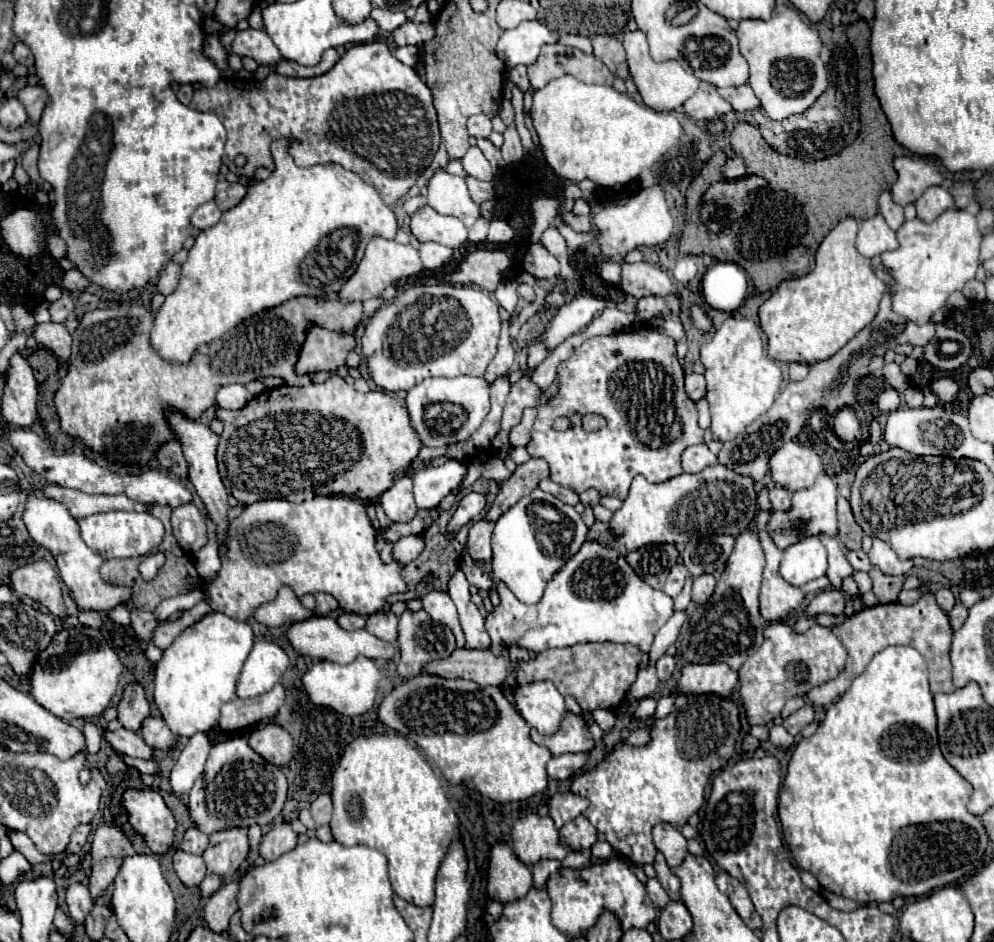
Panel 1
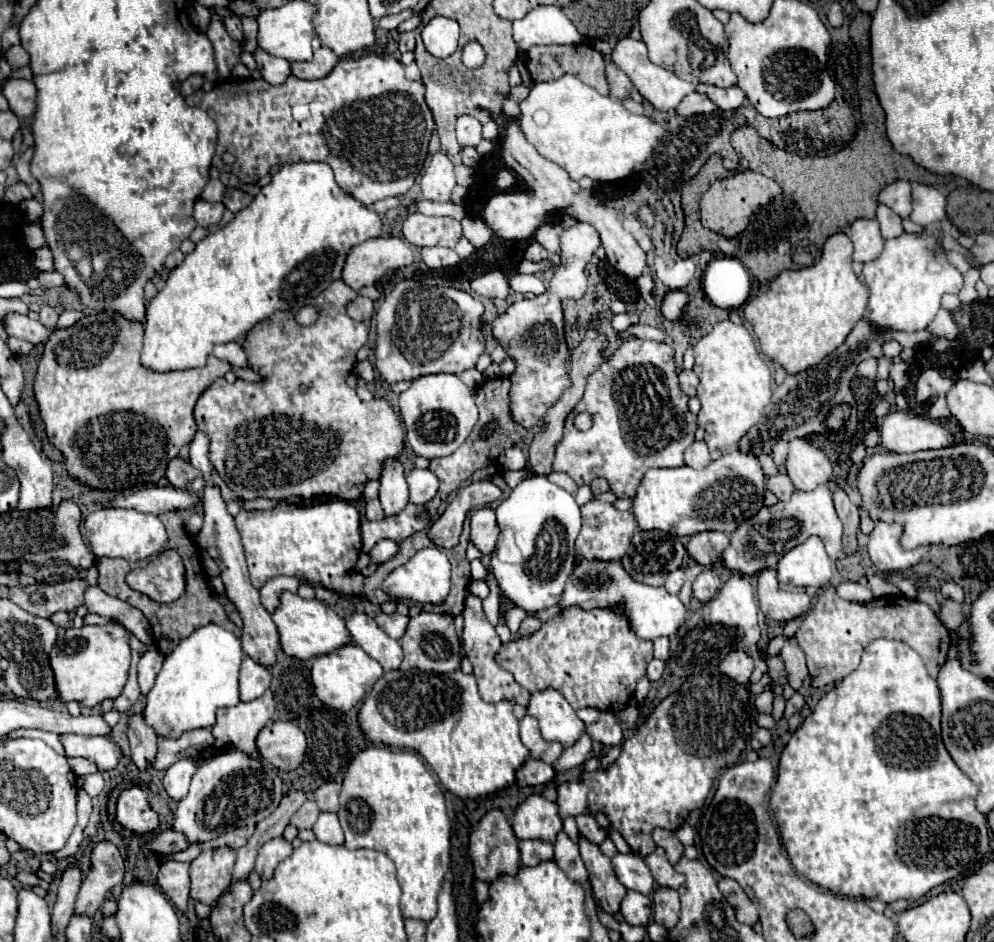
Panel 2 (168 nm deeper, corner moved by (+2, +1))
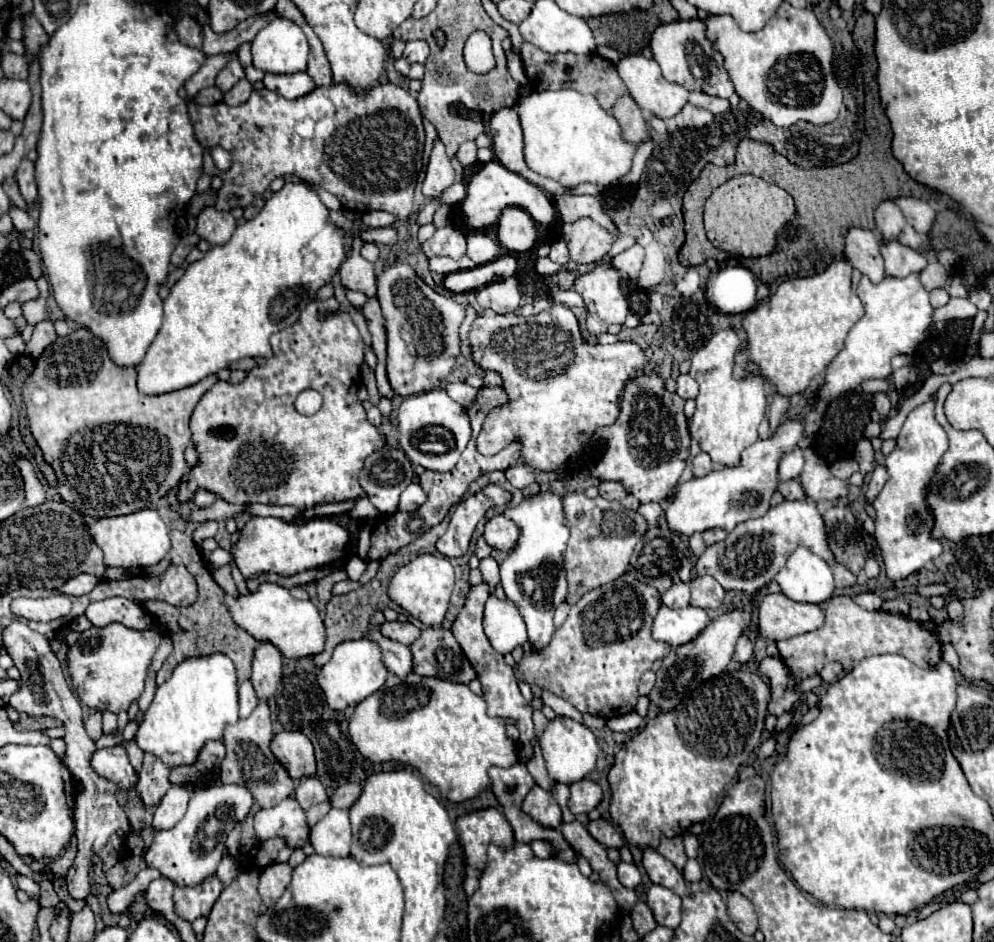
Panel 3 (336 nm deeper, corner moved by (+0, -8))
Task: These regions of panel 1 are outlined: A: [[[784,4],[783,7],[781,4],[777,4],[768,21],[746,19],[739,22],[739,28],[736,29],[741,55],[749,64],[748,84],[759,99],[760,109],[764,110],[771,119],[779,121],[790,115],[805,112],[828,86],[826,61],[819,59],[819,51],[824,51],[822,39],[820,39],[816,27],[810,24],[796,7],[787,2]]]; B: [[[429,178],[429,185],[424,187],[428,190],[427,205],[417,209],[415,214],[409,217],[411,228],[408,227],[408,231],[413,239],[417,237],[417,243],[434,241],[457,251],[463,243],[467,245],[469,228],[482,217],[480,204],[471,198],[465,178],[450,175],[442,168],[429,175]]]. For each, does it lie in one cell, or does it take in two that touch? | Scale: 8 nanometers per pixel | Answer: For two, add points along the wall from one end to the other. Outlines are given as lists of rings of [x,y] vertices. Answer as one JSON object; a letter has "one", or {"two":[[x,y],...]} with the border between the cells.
{"A":"one","B":{"two":[[427,204],[441,214],[457,217],[467,230]]}}

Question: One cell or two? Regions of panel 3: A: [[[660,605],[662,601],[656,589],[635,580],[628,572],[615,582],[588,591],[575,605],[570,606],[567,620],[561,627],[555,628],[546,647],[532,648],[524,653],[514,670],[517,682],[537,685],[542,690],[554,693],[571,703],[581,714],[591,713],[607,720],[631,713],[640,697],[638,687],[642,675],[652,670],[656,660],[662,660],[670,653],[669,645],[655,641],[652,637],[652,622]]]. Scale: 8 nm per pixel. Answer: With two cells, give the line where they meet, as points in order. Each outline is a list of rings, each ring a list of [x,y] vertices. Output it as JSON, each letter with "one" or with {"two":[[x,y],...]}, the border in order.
{"A":"one"}

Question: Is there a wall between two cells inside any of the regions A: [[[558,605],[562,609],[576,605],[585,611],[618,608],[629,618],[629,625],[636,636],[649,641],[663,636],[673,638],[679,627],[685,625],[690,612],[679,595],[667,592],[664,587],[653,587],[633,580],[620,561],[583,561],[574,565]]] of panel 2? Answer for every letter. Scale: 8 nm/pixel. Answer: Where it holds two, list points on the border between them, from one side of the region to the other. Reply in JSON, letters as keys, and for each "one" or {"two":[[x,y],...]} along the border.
{"A":"one"}

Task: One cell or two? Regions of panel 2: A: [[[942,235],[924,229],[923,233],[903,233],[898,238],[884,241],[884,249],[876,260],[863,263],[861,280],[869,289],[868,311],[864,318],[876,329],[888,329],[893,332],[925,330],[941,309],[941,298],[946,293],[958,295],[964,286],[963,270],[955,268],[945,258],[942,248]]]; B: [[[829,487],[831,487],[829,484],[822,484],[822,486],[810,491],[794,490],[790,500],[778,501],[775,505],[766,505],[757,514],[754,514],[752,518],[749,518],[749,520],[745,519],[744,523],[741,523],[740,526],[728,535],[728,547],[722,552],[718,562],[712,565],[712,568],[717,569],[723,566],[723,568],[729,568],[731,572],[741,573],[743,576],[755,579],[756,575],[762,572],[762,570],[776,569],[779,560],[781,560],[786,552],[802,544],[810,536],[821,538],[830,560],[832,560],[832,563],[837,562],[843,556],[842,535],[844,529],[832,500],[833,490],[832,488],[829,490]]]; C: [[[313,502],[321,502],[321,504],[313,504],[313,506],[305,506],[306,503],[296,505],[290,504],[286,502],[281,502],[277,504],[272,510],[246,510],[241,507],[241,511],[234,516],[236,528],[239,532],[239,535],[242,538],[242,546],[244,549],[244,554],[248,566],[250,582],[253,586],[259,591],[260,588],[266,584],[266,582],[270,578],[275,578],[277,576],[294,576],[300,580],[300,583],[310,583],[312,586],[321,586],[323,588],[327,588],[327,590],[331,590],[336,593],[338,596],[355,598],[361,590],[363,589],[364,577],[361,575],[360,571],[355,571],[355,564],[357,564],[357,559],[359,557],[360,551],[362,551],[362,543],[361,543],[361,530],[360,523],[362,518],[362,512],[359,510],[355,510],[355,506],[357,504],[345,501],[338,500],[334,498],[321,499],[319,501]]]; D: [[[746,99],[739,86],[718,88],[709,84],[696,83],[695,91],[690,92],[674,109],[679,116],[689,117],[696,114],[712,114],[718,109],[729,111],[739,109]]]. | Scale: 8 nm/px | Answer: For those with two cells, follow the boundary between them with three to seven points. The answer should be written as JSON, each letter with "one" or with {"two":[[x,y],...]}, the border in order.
{"A":"one","B":"one","C":"one","D":{"two":[[695,91],[704,93],[718,108]]}}

